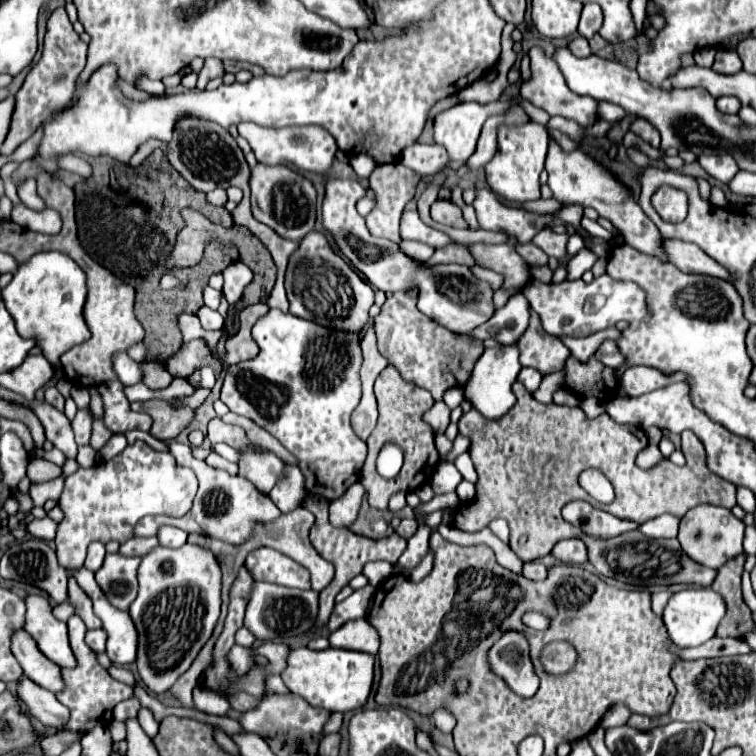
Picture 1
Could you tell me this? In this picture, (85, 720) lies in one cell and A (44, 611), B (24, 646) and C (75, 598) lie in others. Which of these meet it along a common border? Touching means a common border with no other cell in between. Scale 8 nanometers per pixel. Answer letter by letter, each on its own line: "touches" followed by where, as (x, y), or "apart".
A: touches (71, 649)
B: touches (63, 681)
C: touches (82, 620)

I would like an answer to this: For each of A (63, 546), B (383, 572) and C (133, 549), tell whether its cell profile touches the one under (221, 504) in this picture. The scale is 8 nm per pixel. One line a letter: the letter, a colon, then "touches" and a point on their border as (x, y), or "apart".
A: touches (192, 499)
B: apart
C: touches (145, 536)

